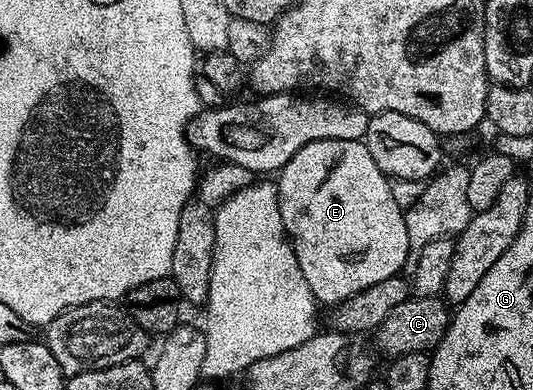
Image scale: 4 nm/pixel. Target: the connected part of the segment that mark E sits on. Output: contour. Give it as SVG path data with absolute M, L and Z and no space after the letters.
M326 139L309 141L305 149L297 149L293 157L277 173L281 221L285 225L291 247L295 250L297 265L309 281L316 304L334 305L352 299L357 293L402 272L409 257L409 229L404 208L393 201L391 179L377 169L373 153L366 142L354 139Z

